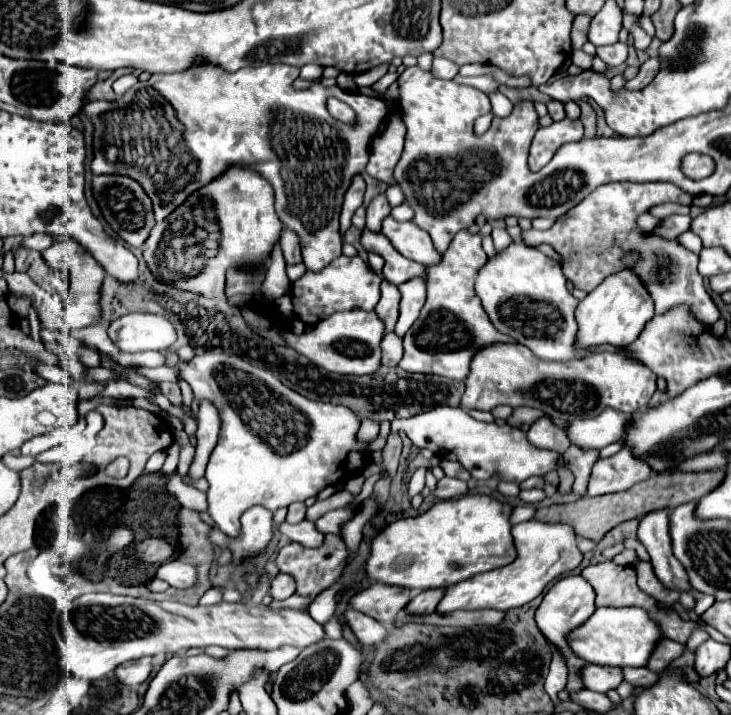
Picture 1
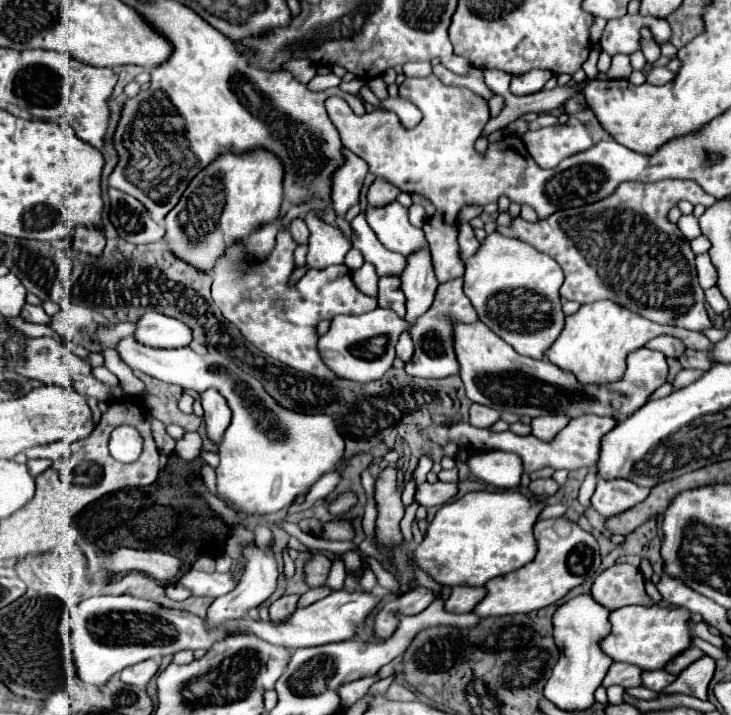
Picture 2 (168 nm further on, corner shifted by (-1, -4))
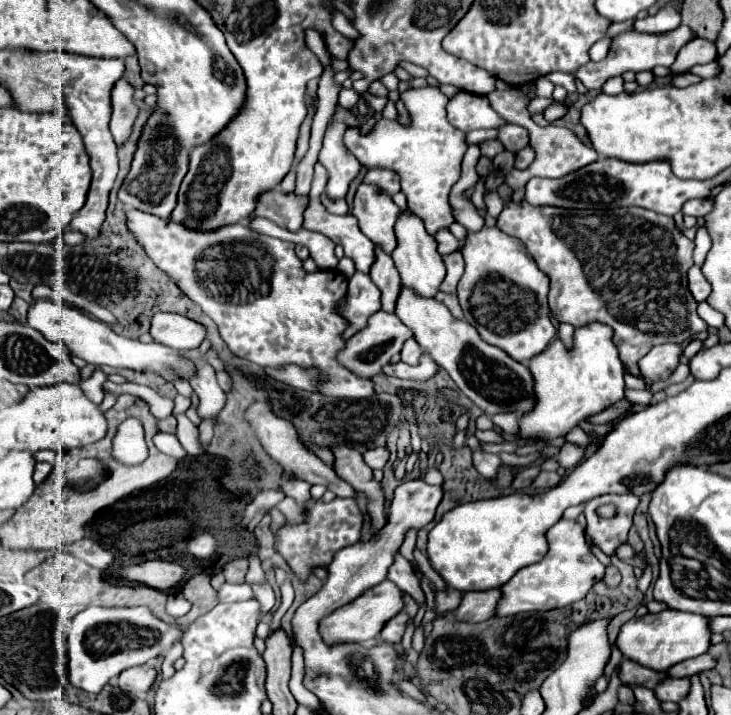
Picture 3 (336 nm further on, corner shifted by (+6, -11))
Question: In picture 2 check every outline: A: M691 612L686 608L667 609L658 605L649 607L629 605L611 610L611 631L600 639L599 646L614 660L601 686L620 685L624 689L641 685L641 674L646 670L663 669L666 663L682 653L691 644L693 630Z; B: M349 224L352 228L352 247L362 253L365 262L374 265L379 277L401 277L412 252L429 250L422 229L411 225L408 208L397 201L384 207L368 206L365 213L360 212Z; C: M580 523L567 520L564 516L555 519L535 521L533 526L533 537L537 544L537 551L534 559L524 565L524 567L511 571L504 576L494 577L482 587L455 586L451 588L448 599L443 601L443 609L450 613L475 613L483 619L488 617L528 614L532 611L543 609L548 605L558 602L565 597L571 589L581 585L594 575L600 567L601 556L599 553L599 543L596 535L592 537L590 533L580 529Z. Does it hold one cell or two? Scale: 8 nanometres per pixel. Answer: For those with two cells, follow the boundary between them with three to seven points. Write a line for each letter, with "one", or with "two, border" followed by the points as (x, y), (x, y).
A: two, border (614, 662), (620, 661), (635, 664), (643, 670)
B: two, border (365, 213), (365, 221), (379, 242), (385, 248), (399, 252), (406, 258)
C: two, border (482, 586), (486, 589), (486, 592), (471, 609), (472, 611)

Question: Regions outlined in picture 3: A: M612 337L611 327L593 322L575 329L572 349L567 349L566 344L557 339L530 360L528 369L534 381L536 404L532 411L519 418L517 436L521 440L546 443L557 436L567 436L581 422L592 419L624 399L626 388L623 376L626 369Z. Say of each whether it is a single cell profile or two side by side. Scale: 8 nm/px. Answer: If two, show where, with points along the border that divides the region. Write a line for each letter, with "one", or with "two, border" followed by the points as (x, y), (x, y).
A: one

